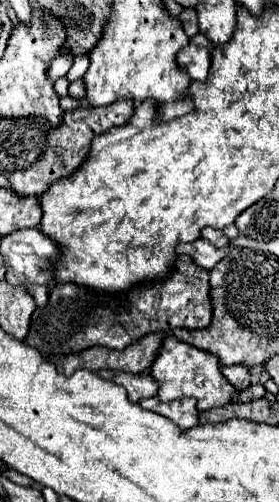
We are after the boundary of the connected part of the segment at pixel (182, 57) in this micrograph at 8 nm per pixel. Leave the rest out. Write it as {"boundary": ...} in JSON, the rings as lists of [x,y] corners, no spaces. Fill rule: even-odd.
{"boundary":[[[189,43],[189,45],[183,47],[181,51],[177,51],[177,65],[179,65],[179,69],[183,69],[193,81],[205,81],[205,79],[207,79],[209,65],[211,65],[209,49],[197,47],[197,45]]]}

